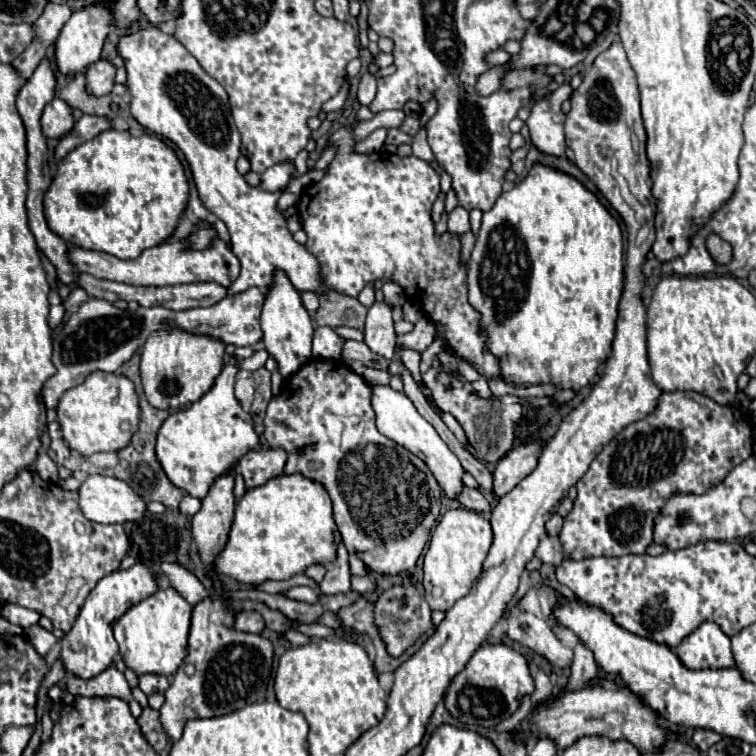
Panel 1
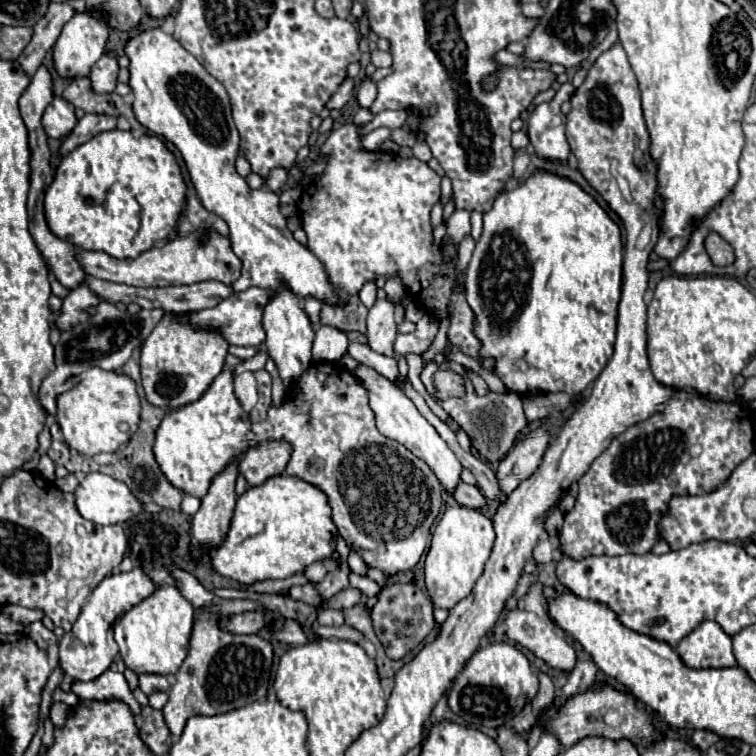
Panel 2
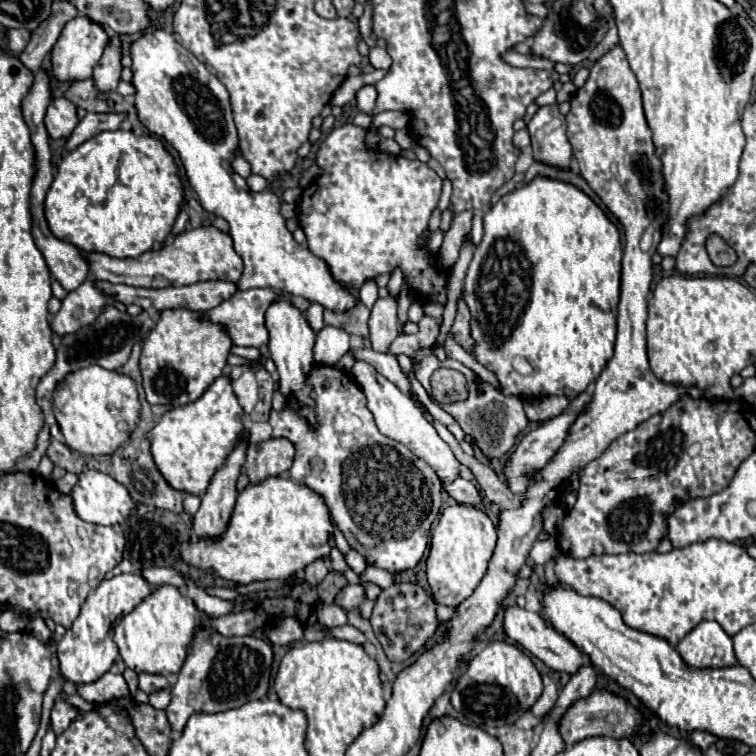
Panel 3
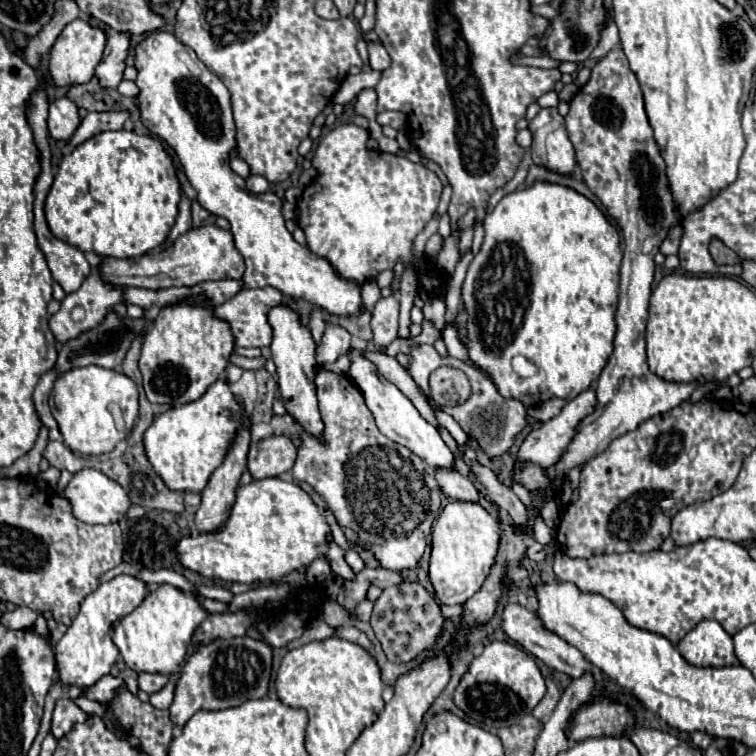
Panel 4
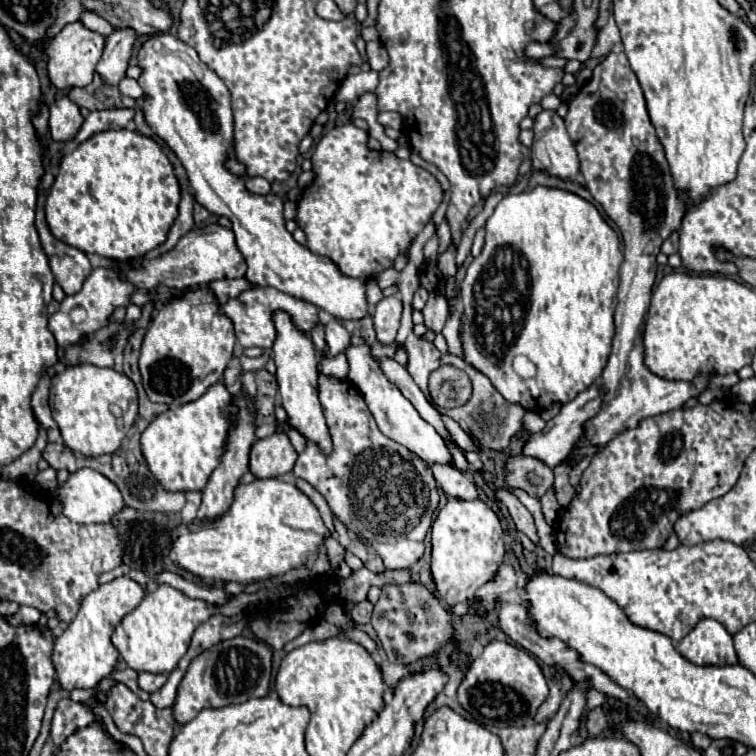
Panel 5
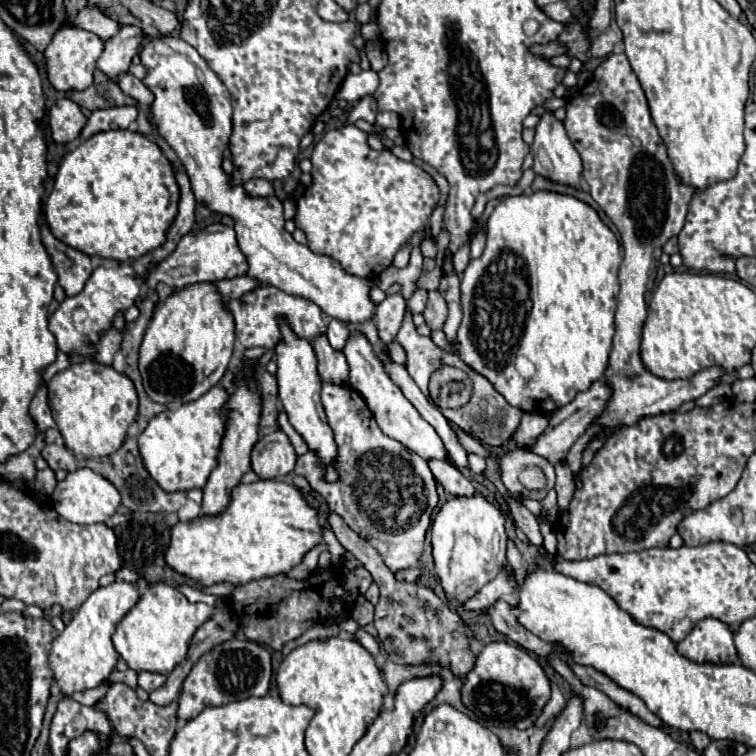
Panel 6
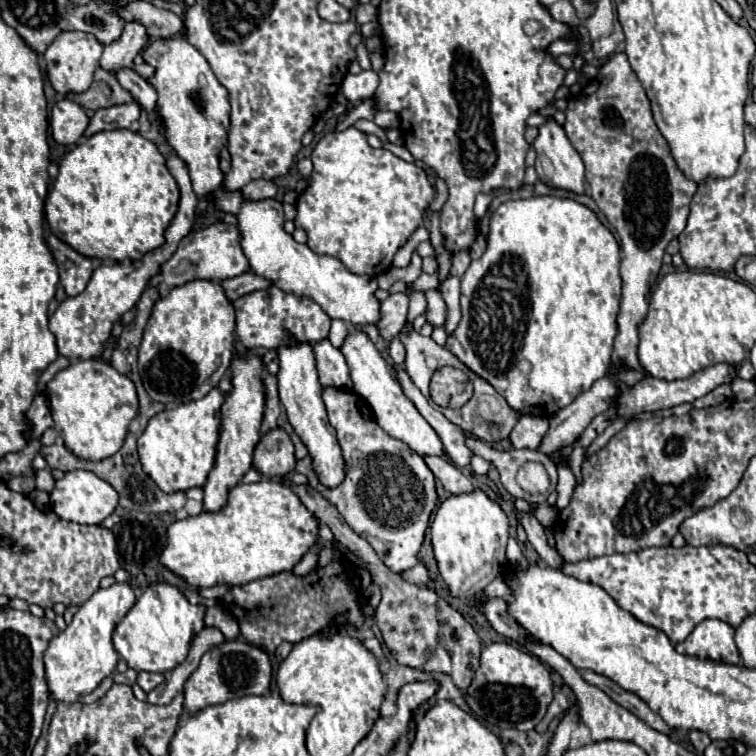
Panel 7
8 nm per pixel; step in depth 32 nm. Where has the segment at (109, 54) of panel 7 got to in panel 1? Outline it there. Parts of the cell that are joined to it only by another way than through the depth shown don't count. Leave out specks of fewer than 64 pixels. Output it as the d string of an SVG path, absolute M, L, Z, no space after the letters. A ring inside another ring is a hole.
M106 60L94 62L86 70L86 90L92 96L104 96L110 94L114 88L114 66Z

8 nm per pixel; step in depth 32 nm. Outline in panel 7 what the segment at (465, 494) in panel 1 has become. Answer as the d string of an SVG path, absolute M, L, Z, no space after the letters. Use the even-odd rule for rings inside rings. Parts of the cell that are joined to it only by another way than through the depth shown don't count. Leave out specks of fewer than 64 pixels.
M428 456L426 464L434 472L434 476L442 482L446 492L450 492L450 494L468 494L468 492L474 490L472 480L464 472L460 472L456 466L448 464L446 460L436 458L436 456Z

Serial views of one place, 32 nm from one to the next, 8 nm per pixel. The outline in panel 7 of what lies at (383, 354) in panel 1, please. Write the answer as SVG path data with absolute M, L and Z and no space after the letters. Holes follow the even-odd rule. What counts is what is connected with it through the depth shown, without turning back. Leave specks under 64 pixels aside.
M404 292L390 294L380 304L380 322L376 324L380 330L380 336L390 342L404 326L408 314L408 296Z

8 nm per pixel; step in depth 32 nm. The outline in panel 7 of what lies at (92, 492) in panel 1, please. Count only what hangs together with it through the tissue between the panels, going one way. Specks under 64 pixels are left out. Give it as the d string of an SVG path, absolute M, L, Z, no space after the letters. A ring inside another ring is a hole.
M90 470L68 472L62 480L56 482L56 486L54 486L52 494L50 494L50 500L52 500L52 510L60 518L76 522L76 524L100 524L118 506L116 490L108 482L104 482L102 478L92 474Z

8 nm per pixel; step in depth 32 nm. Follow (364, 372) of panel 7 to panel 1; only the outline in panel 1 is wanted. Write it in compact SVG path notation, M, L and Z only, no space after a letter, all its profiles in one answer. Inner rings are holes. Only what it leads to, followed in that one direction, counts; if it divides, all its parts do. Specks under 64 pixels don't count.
M372 386L374 394L372 394L372 406L376 412L376 428L380 430L380 434L384 434L386 438L394 440L396 444L404 446L406 450L410 450L412 454L416 454L420 460L426 462L426 466L430 468L430 472L434 474L436 482L440 484L442 492L448 498L458 498L460 490L462 490L462 476L464 476L464 468L460 464L460 460L452 454L452 450L442 442L442 438L438 436L438 432L418 414L418 410L414 408L414 404L408 400L408 396L404 392L396 392L390 386Z

